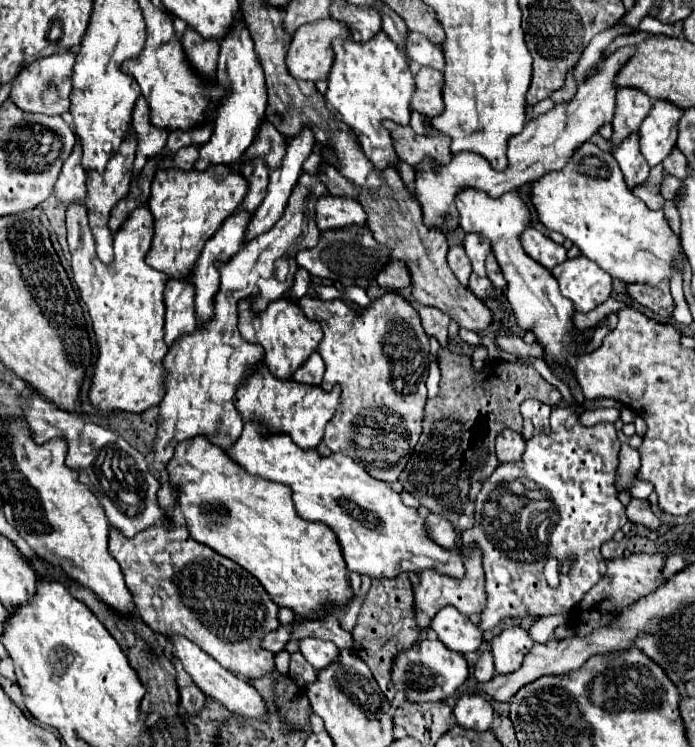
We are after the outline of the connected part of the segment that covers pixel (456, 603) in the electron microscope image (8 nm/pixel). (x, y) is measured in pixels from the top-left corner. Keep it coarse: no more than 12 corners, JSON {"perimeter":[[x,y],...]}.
{"perimeter":[[461,547],[463,579],[435,571],[409,575],[419,627],[453,605],[485,609],[485,569],[477,547]]}

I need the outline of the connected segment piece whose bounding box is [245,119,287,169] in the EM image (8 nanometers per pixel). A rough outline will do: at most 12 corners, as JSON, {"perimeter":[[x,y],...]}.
{"perimeter":[[265,119],[247,159],[261,157],[273,169],[281,165],[287,139]]}

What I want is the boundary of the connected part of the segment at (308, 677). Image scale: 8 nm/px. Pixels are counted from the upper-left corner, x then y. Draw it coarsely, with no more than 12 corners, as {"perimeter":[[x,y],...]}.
{"perimeter":[[297,651],[291,655],[289,677],[307,687],[317,671]]}

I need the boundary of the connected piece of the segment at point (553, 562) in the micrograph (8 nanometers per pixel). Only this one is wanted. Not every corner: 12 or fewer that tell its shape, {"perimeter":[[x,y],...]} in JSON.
{"perimeter":[[555,557],[545,565],[545,577],[551,587],[557,587],[561,575]]}

